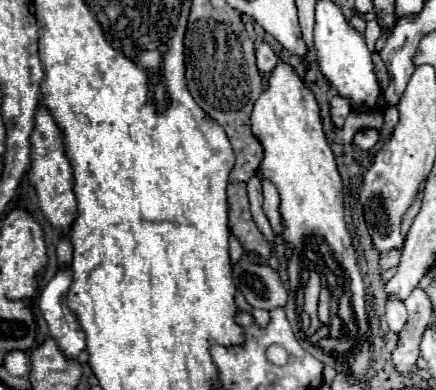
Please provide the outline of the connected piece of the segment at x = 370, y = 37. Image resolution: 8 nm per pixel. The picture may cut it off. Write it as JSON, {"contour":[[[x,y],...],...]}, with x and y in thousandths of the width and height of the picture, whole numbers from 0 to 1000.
{"contour":[[[862,51],[839,59],[837,92],[837,108],[849,133],[865,133],[860,110],[874,95],[874,72]]]}

